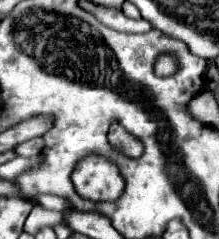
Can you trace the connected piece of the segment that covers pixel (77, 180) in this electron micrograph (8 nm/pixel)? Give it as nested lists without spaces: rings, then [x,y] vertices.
[[[104,154],[84,156],[74,172],[74,188],[84,200],[92,202],[114,202],[122,196],[126,180],[120,174],[114,160]]]

